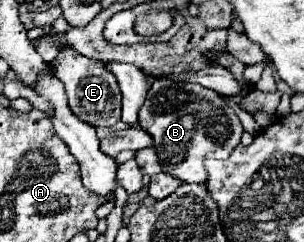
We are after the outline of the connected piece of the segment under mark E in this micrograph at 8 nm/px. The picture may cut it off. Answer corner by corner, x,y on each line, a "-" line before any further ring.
66,45
66,49
60,49
56,59
50,63
50,71
64,83
68,105
78,119
94,127
112,127
120,119
120,89
114,75
104,65
80,55

